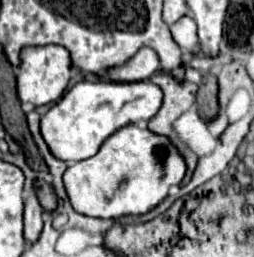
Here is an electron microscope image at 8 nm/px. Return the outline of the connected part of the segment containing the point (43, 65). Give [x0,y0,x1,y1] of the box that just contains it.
[16,46,72,106]

